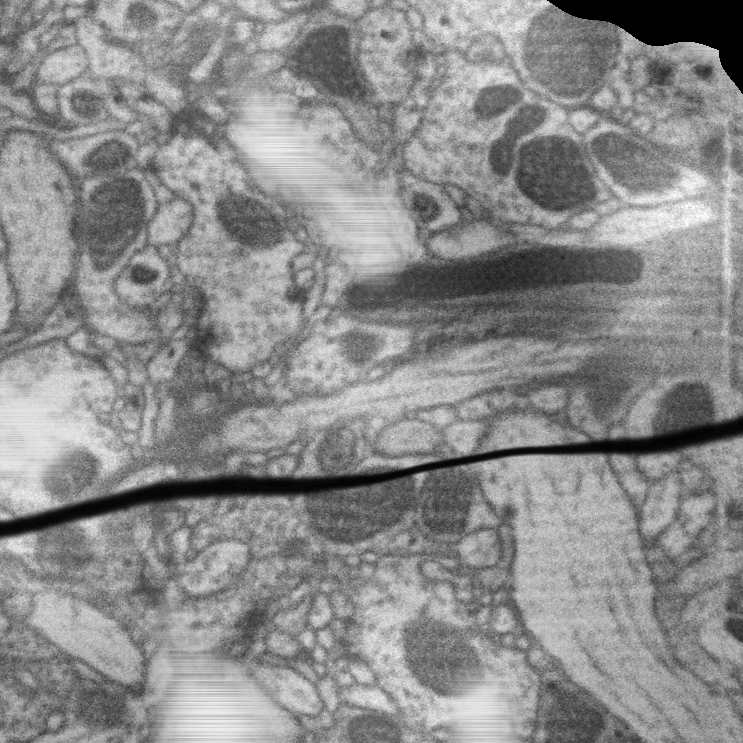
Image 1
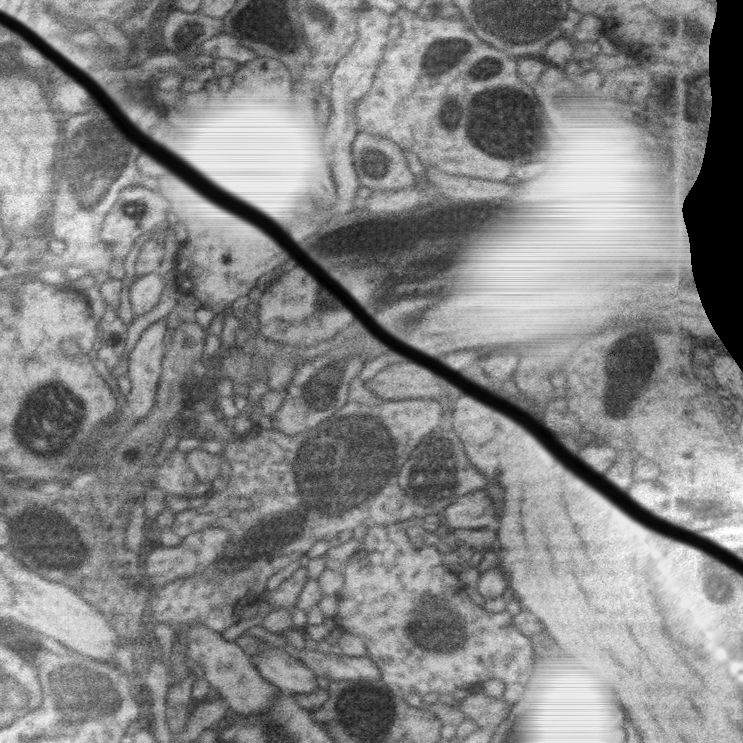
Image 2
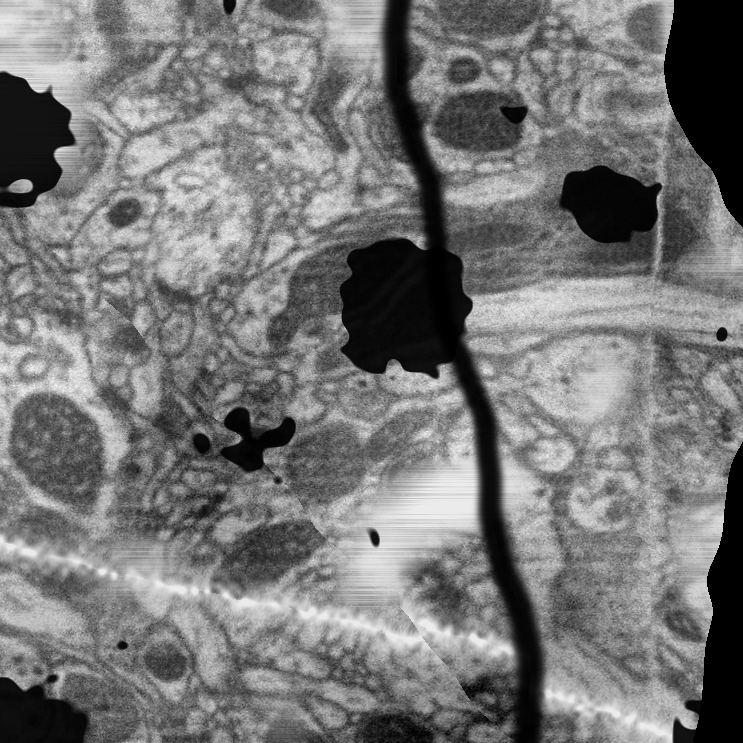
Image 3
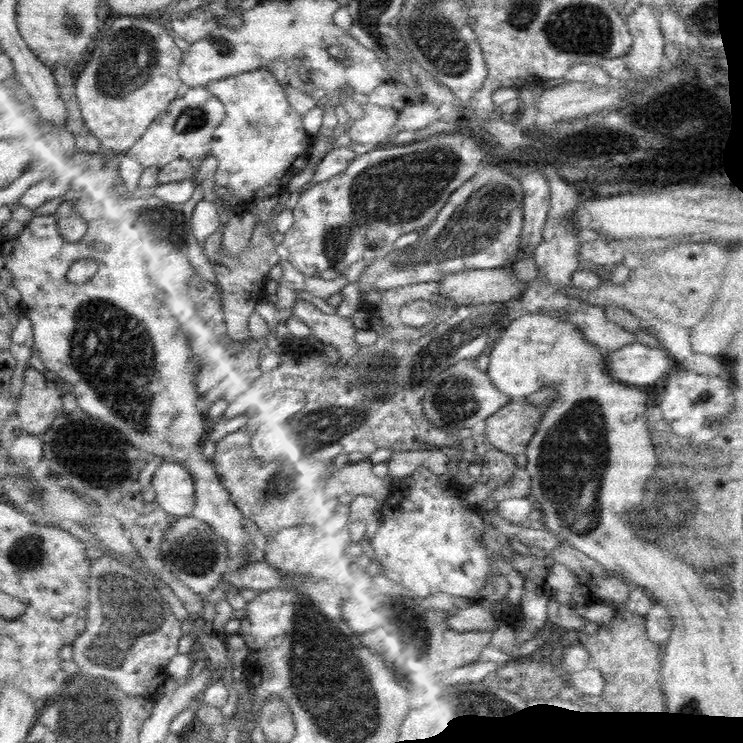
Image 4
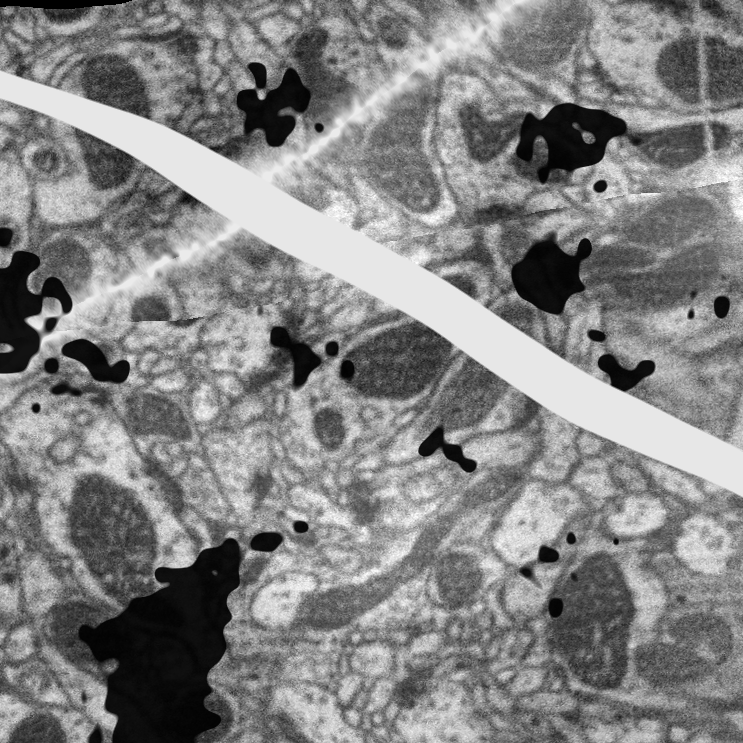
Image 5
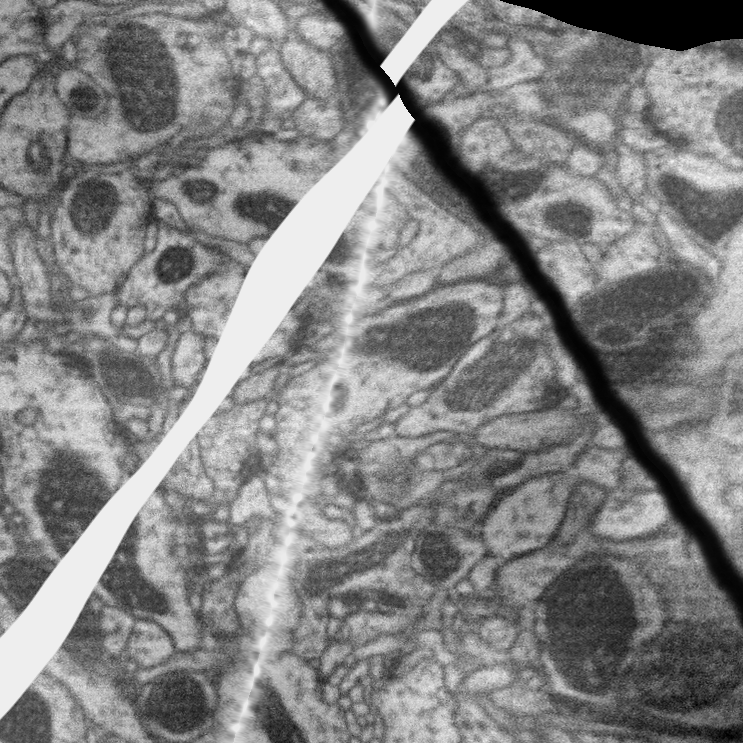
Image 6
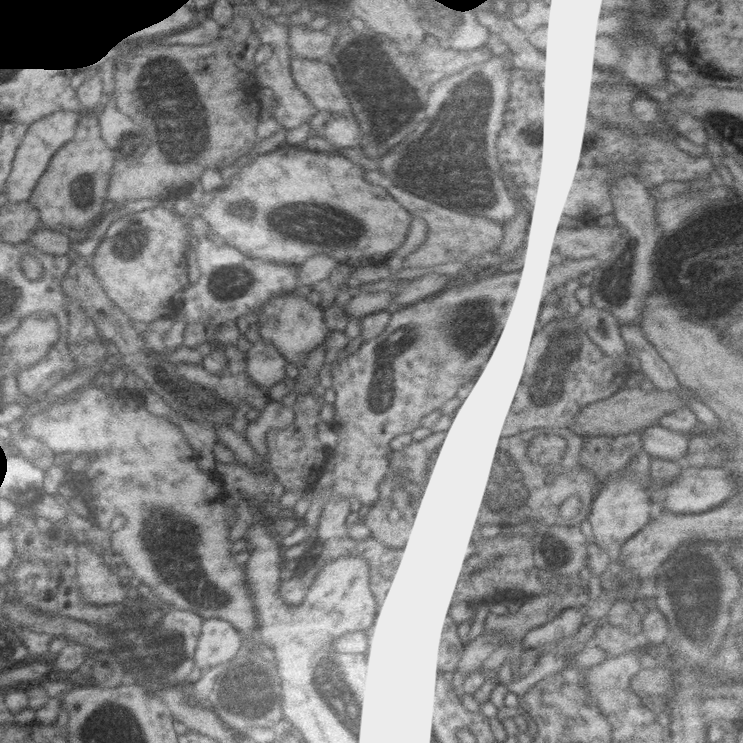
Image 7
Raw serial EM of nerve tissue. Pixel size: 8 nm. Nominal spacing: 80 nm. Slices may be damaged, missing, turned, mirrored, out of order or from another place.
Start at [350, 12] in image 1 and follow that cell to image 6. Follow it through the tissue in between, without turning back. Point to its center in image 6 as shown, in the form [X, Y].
[321, 33]

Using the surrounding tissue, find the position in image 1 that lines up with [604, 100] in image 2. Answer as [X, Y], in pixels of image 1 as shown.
[652, 150]

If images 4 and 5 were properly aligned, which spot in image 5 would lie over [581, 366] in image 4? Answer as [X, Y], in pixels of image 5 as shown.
[591, 522]

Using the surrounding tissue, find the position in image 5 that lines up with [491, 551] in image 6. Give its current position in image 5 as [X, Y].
[500, 568]

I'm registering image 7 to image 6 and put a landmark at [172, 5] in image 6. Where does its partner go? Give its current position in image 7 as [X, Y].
[187, 32]

